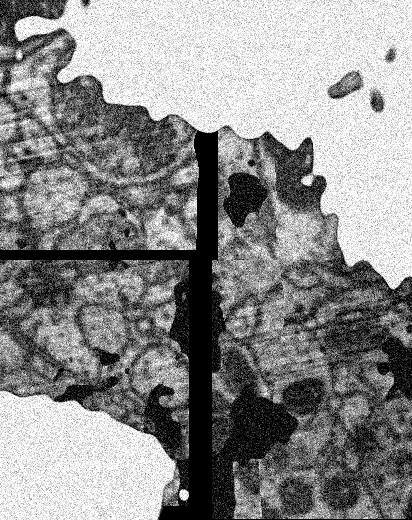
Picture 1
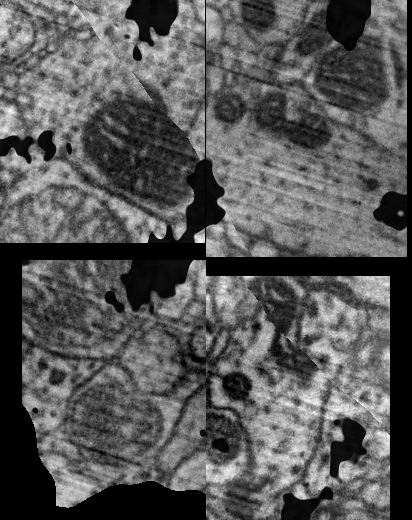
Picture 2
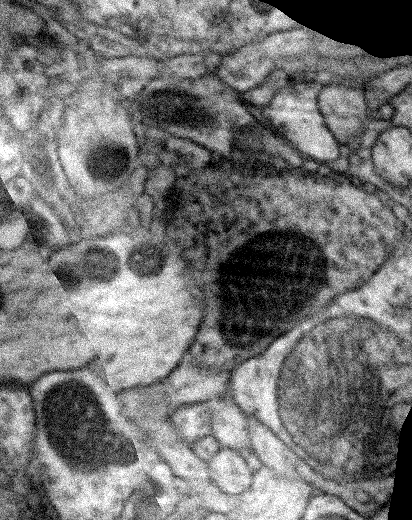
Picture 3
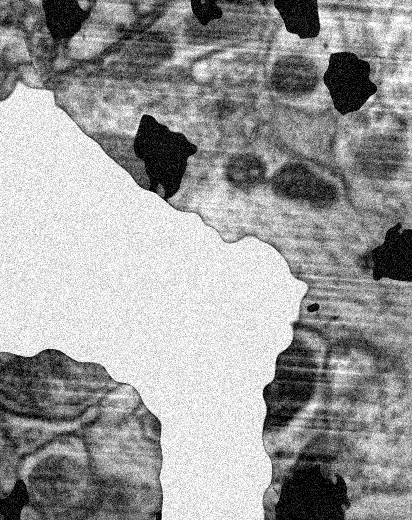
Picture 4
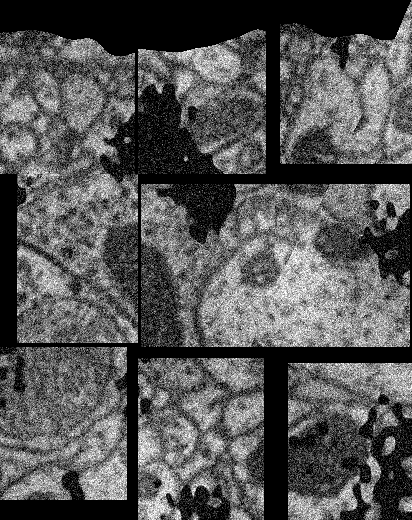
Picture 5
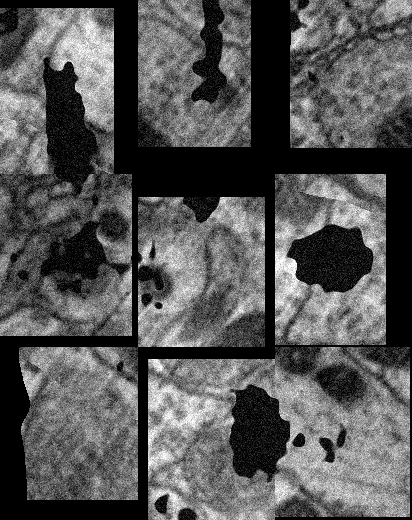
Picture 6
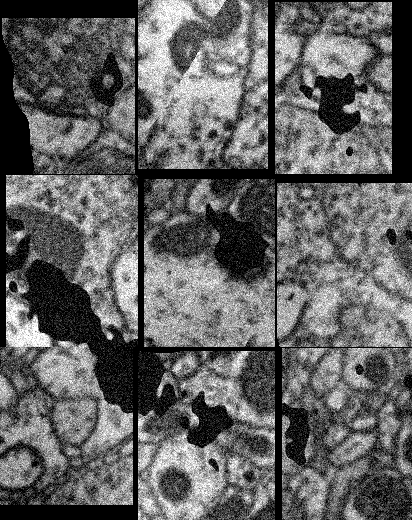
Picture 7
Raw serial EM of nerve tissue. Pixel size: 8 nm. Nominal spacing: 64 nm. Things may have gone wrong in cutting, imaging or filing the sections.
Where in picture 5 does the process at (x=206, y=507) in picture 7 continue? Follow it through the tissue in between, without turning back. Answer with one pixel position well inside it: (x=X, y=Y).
(x=327, y=140)

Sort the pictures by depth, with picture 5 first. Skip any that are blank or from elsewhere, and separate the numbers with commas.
5, 4, 3, 1, 2, 6, 7

